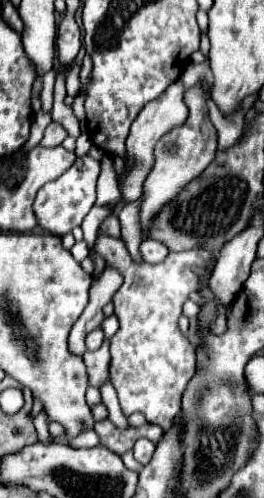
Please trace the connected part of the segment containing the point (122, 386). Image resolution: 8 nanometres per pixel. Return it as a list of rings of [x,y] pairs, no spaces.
[[[98,236],[96,252],[104,256],[106,264],[118,262],[118,266],[122,266],[122,276],[126,278],[122,290],[114,294],[120,330],[110,340],[110,376],[118,392],[120,408],[124,416],[140,412],[150,424],[168,430],[180,412],[182,394],[196,374],[196,346],[184,340],[184,334],[178,328],[178,318],[188,294],[196,292],[200,286],[192,266],[206,266],[212,270],[216,252],[194,248],[170,252],[168,258],[156,266],[146,262],[134,264],[126,246],[122,246],[118,238],[108,236]]]

